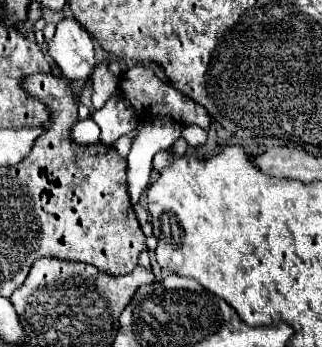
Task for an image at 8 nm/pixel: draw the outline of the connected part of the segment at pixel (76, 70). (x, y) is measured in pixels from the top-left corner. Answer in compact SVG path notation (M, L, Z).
M63 17L57 23L57 33L49 45L49 55L67 79L89 81L93 71L93 41L83 25L73 17Z

